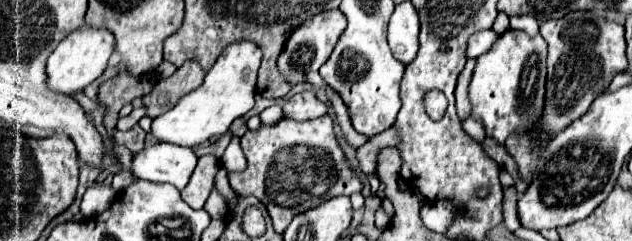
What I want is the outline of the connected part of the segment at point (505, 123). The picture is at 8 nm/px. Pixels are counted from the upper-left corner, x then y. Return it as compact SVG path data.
M507 30L505 34L499 36L499 40L491 46L489 52L477 58L473 80L469 86L469 100L473 106L471 116L481 118L481 122L485 124L485 132L489 132L489 136L495 138L497 142L503 144L513 130L531 130L541 118L541 110L545 102L545 74L547 74L545 58L547 58L547 42L543 40L543 36L539 34L529 36L521 30Z

